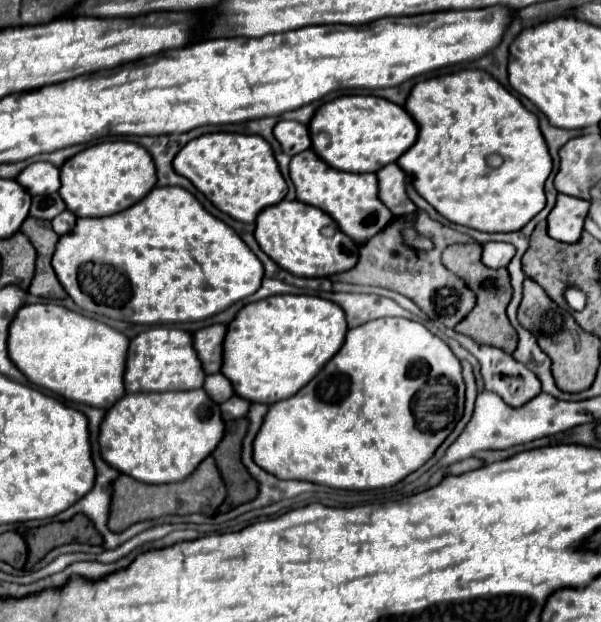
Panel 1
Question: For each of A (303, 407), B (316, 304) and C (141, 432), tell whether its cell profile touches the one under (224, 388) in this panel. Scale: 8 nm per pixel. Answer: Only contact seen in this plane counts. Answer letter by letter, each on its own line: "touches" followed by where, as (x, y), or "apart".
A: apart
B: touches (230, 380)
C: touches (210, 397)

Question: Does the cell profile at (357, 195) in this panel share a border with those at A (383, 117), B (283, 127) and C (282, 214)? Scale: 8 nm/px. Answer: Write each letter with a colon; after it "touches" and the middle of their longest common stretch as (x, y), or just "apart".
A: touches (338, 169)
B: touches (301, 151)
C: touches (318, 208)

